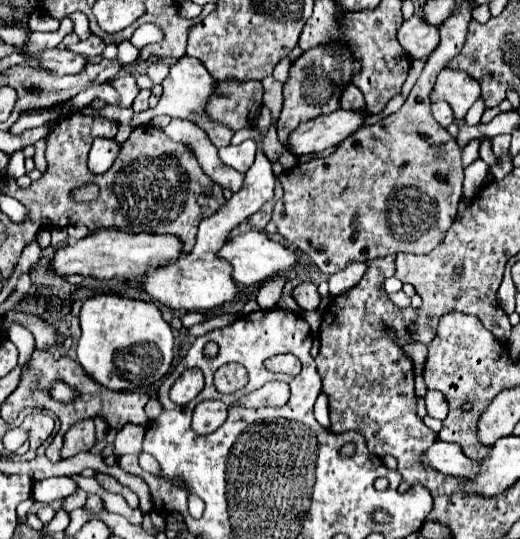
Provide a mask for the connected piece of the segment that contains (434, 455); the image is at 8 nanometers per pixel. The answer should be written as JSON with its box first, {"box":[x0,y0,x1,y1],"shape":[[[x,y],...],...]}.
{"box":[422,440,478,476],"shape":[[[442,440],[434,442],[424,454],[422,454],[422,464],[442,472],[446,476],[470,476],[470,472],[474,472],[474,468],[478,468],[478,460],[466,460],[466,456],[462,456],[462,450],[458,448],[458,444],[446,444]]]}

